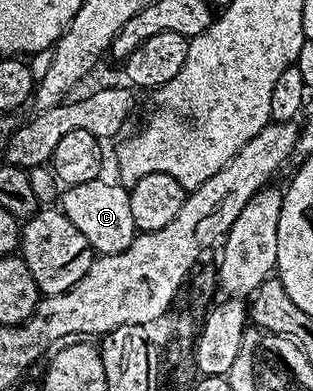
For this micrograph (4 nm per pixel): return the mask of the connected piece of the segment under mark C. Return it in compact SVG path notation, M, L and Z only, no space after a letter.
M101 177L67 186L58 200L59 210L92 246L97 254L118 254L124 251L137 237L135 219L132 216L132 205L129 190L119 182L110 183Z

